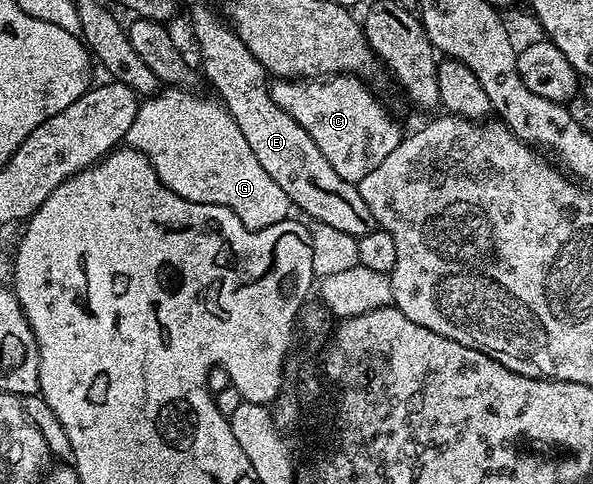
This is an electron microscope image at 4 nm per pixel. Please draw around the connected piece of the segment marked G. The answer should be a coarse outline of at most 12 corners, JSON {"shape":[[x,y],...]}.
{"shape":[[169,85],[128,146],[252,231],[291,204],[216,98]]}

